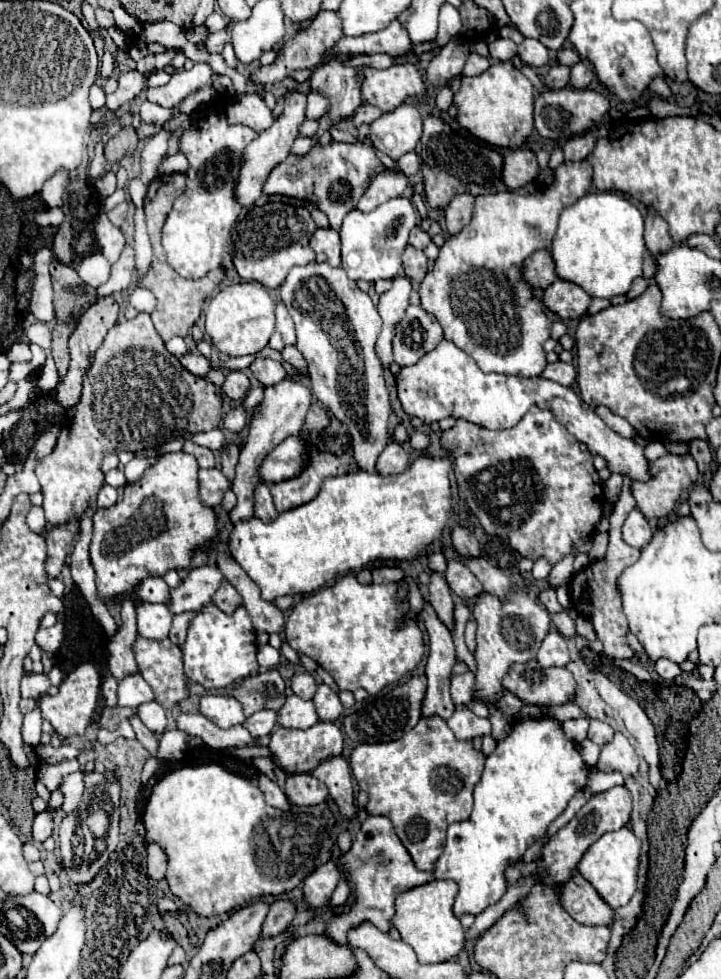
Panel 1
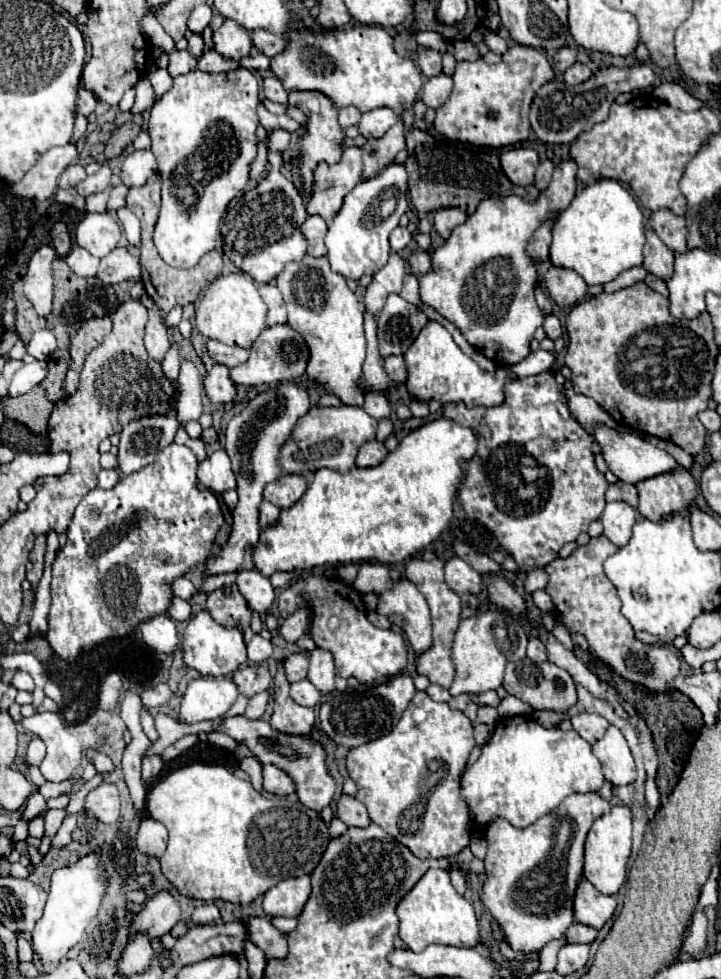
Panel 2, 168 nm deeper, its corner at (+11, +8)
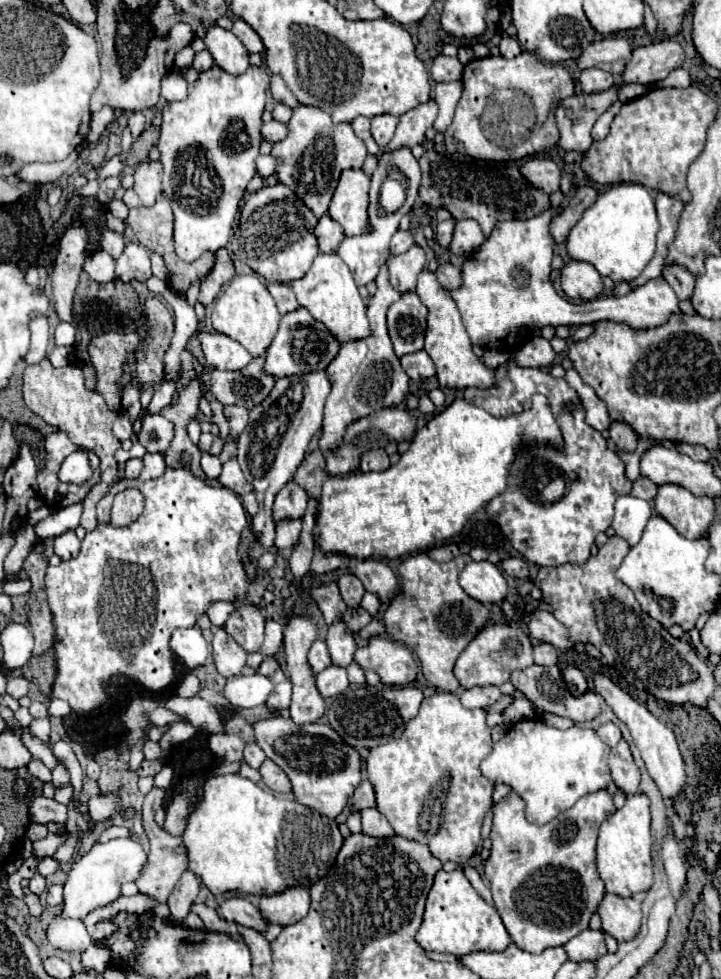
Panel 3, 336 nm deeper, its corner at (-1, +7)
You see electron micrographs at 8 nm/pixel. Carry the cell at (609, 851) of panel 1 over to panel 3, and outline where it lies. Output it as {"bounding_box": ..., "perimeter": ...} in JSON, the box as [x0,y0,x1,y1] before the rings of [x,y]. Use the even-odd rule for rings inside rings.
{"bounding_box":[596,795,652,897],"perimeter":[[[630,795],[622,809],[610,815],[600,825],[598,845],[596,845],[596,863],[600,879],[606,885],[608,893],[620,897],[634,897],[652,887],[652,837],[650,837],[650,809],[646,795]]]}

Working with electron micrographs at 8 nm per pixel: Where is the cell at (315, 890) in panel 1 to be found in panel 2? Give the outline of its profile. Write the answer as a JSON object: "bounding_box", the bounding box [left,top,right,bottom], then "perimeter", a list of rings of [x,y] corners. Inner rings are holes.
{"bounding_box":[262,876,310,918],"perimeter":[[[310,876],[288,878],[268,888],[262,896],[262,910],[268,916],[298,918],[310,896]]]}

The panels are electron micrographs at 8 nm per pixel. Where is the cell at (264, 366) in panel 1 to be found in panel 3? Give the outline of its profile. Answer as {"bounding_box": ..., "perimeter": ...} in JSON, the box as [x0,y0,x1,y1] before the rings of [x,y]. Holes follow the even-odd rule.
{"bounding_box":[196,333,254,369],"perimeter":[[[196,333],[206,361],[216,369],[244,369],[254,357],[234,339],[222,333]]]}

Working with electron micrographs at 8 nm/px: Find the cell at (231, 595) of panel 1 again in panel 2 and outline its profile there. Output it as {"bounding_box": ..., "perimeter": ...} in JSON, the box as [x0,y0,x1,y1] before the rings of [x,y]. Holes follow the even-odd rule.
{"bounding_box":[206,584,252,630],"perimeter":[[[236,584],[214,590],[208,596],[206,610],[224,628],[246,630],[252,620],[252,610],[248,610],[248,602]]]}

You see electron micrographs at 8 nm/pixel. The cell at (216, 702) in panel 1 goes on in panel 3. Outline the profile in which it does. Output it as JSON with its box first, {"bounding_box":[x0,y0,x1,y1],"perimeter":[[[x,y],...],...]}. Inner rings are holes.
{"bounding_box":[224,673,274,709],"perimeter":[[[256,673],[240,675],[240,677],[232,677],[224,685],[224,699],[232,707],[252,709],[252,707],[262,705],[272,689],[274,689],[274,685],[264,675],[256,675]]]}

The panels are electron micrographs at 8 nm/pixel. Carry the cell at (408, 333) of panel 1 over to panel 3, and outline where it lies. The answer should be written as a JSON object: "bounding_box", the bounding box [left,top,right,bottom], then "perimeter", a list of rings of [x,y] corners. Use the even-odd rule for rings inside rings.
{"bounding_box":[388,291,428,357],"perimeter":[[[414,291],[404,293],[396,303],[390,305],[388,333],[394,343],[394,353],[398,357],[422,349],[426,335],[426,319],[428,309]]]}

